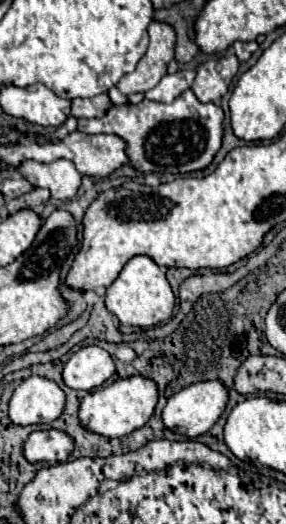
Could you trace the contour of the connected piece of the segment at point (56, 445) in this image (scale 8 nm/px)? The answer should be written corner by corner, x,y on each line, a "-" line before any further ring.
44,429
30,433
24,443
24,455
30,463
64,463
74,449
74,439
66,431

